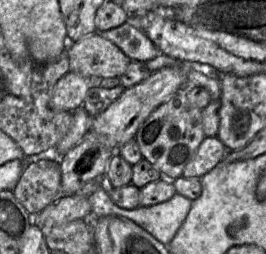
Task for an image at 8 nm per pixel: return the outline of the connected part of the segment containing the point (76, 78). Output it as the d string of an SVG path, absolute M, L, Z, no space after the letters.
M69 71L56 83L51 106L59 111L69 111L83 107L87 92L92 85L92 80Z

